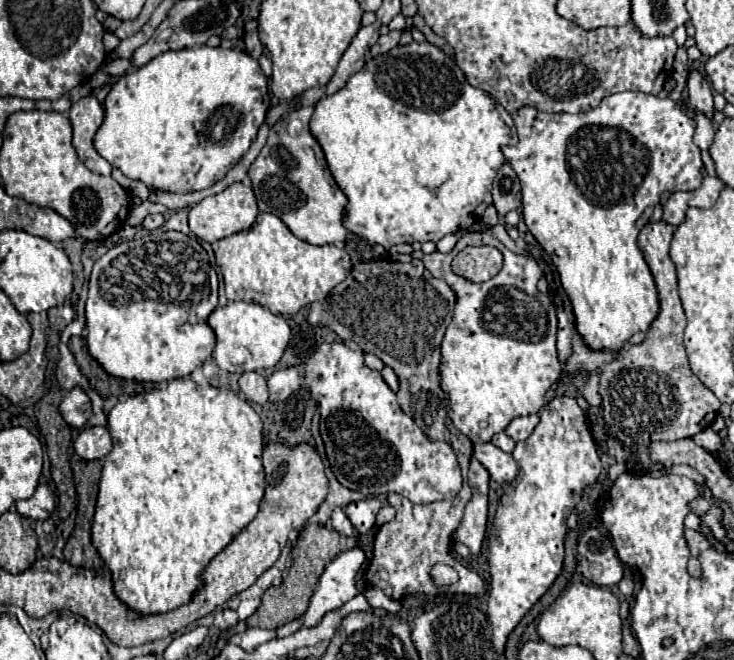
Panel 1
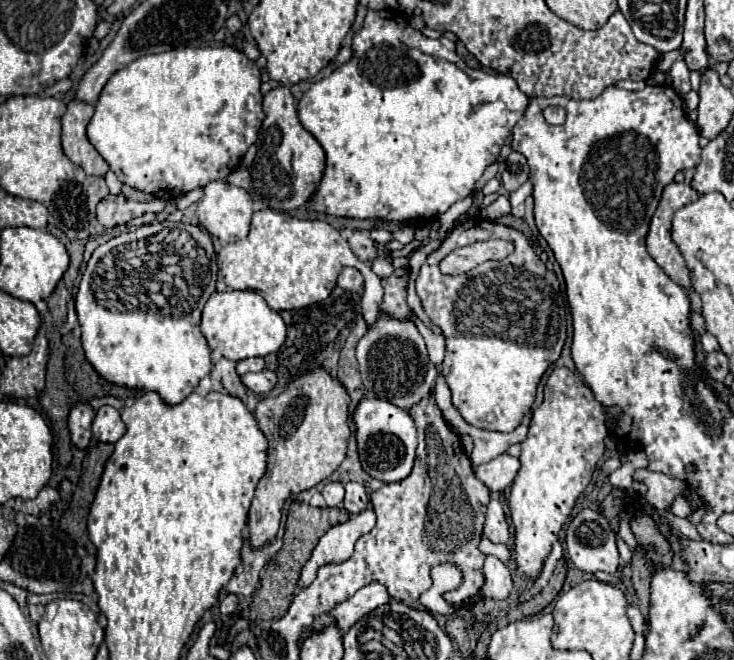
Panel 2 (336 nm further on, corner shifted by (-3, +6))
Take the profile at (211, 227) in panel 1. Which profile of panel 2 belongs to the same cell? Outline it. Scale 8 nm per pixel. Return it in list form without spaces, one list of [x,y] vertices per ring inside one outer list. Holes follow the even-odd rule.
[[[214,180],[204,188],[204,196],[198,202],[196,208],[198,220],[200,224],[212,234],[216,236],[220,242],[236,242],[246,238],[248,230],[250,230],[250,218],[252,218],[252,198],[244,188],[232,186],[226,180]]]

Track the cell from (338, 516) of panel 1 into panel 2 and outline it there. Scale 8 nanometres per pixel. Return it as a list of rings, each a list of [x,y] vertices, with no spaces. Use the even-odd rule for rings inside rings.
[[[328,482],[322,490],[322,496],[326,500],[326,506],[330,508],[340,508],[344,500],[344,486],[338,482]]]

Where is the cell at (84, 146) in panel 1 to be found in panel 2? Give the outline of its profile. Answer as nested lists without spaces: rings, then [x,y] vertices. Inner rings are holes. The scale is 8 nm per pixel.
[[[76,98],[68,104],[66,114],[62,116],[62,148],[74,164],[84,168],[86,174],[104,176],[108,172],[108,164],[86,138],[86,126],[92,116],[92,104],[86,104]]]

